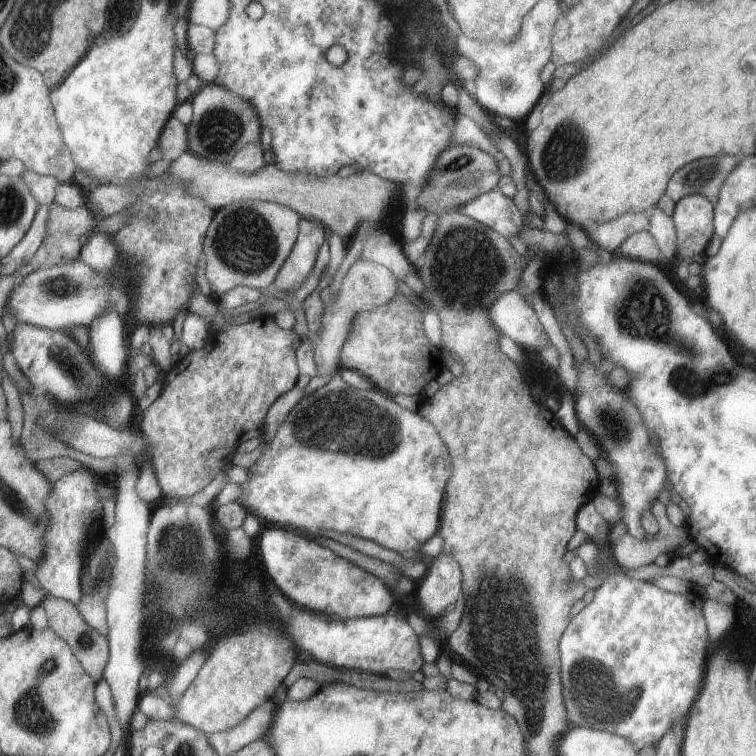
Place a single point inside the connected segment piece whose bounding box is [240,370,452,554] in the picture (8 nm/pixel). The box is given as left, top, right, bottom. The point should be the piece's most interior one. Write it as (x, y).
(303, 480)

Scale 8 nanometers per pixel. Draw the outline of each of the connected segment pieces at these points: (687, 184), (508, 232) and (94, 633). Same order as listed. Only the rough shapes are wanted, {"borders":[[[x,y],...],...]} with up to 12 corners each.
{"borders":[[[743,156],[693,160],[670,176],[675,203],[702,194],[716,206],[726,176]],[[499,189],[454,208],[504,238],[525,227],[518,206]],[[47,594],[48,626],[98,683],[109,638],[77,606]]]}

